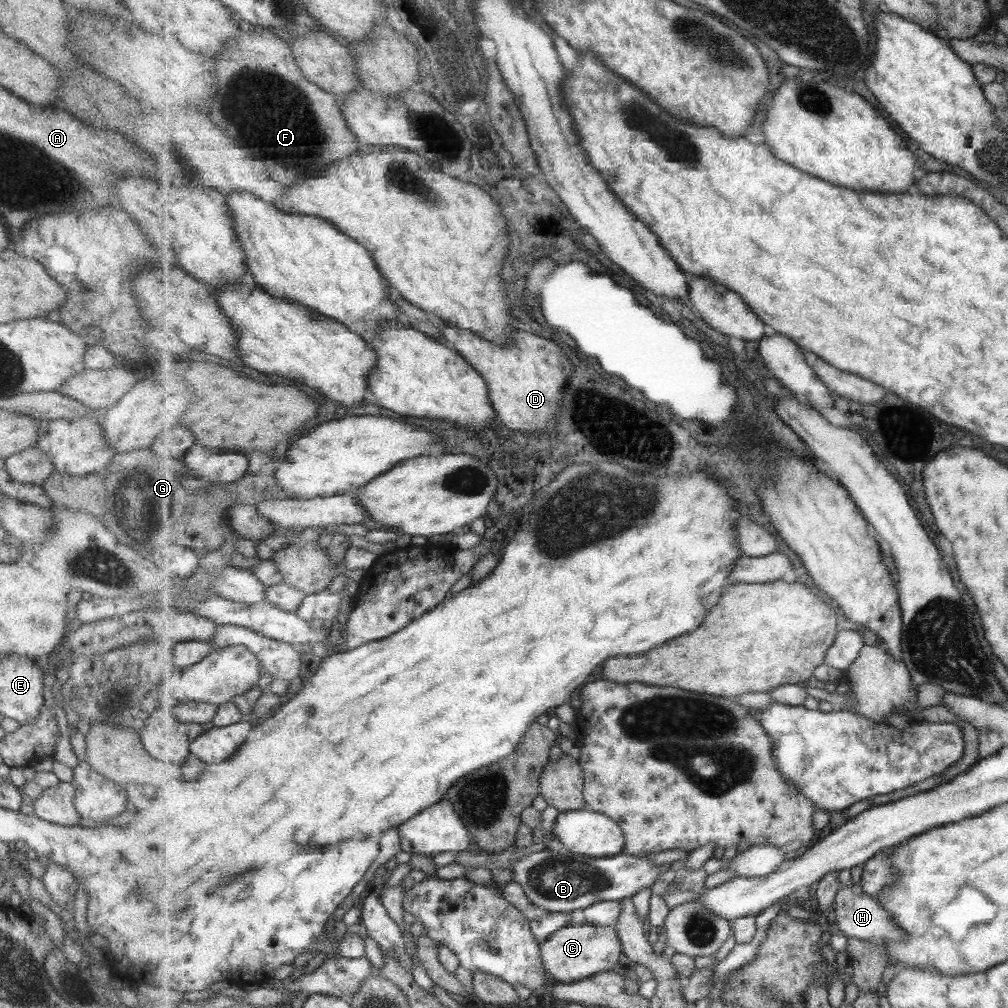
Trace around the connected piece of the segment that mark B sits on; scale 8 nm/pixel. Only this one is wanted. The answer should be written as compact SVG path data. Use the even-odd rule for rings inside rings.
M544 848L541 851L523 855L508 869L513 872L512 880L520 884L527 898L536 906L550 912L573 912L573 910L584 911L599 901L620 901L625 897L633 898L640 890L649 888L661 872L669 869L669 864L653 864L647 856L638 857L625 850L612 857L595 858L566 850L553 852L553 850Z

